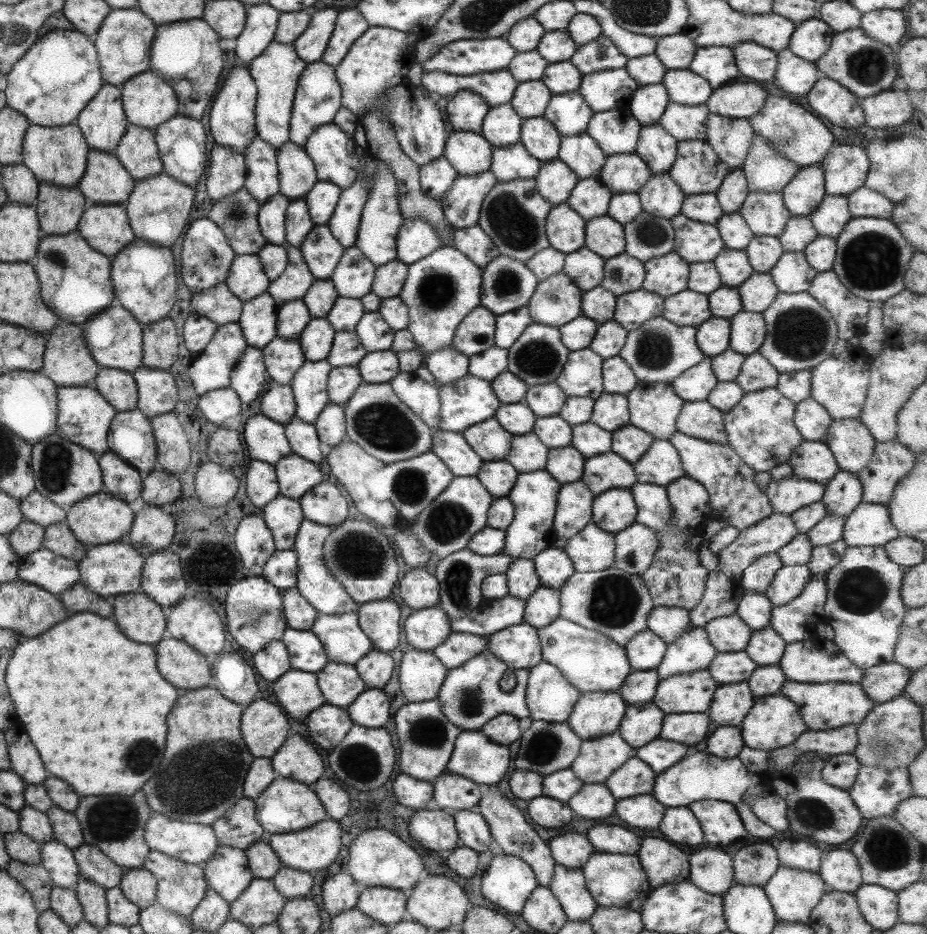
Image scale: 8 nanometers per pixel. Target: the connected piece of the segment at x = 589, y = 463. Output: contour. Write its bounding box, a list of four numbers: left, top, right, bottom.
[580,452,636,497]

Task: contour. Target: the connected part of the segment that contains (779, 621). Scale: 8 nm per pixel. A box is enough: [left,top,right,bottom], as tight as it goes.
[769,576,826,644]

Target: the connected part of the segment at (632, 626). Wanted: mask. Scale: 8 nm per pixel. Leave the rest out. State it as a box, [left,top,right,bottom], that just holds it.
[559,567,653,648]

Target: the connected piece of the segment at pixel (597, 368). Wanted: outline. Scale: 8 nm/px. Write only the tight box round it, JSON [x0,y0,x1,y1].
[554,347,603,400]

